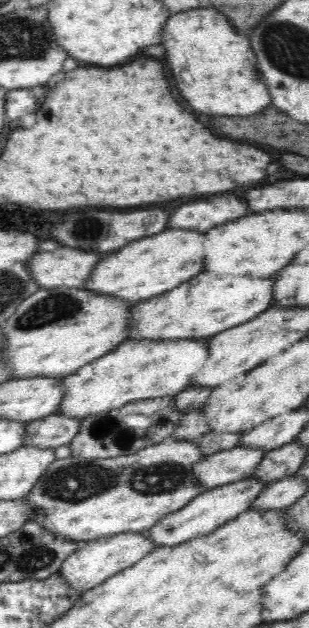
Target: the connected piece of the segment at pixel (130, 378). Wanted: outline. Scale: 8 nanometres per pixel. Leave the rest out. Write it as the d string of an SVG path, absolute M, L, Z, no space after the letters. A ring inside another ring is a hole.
M124 341L108 354L81 366L74 374L60 379L61 396L54 414L83 421L88 417L120 410L136 401L173 397L187 386L188 378L204 362L206 341L159 342Z

